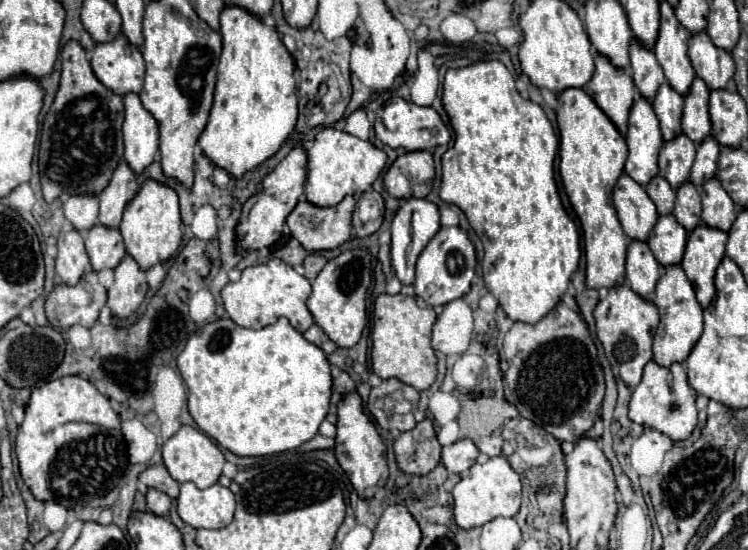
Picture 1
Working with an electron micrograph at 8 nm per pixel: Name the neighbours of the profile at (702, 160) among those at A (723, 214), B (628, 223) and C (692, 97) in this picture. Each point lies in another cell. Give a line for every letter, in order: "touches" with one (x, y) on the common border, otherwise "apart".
A: touches (707, 179)
B: apart
C: touches (703, 138)

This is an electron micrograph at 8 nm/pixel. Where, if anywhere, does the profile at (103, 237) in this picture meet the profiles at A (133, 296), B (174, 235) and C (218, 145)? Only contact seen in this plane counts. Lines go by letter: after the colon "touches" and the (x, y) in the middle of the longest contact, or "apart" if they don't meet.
A: touches (119, 261)
B: touches (123, 240)
C: apart

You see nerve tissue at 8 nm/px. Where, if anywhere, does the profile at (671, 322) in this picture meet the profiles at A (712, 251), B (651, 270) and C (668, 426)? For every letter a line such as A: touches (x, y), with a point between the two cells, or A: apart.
A: touches (692, 286)
B: touches (655, 282)
C: touches (666, 365)

